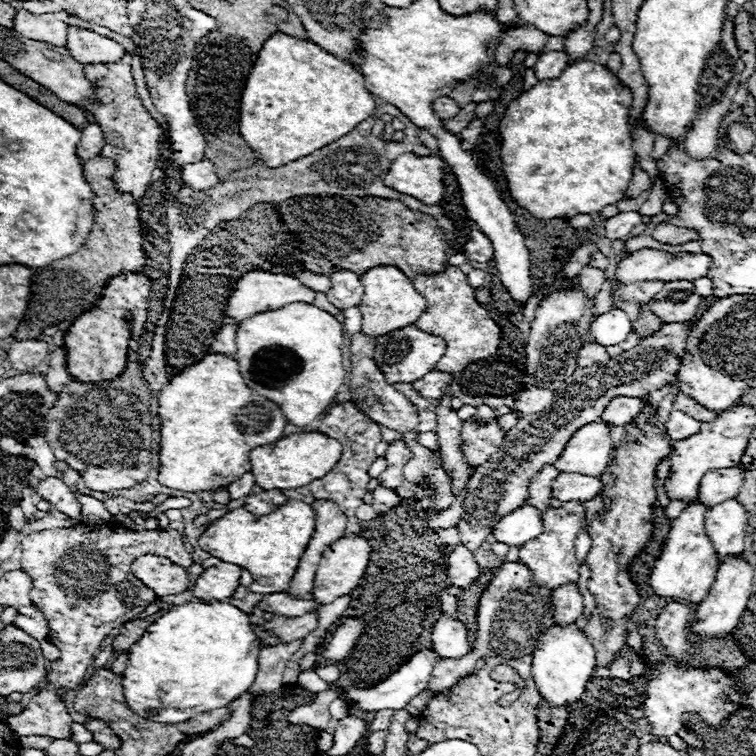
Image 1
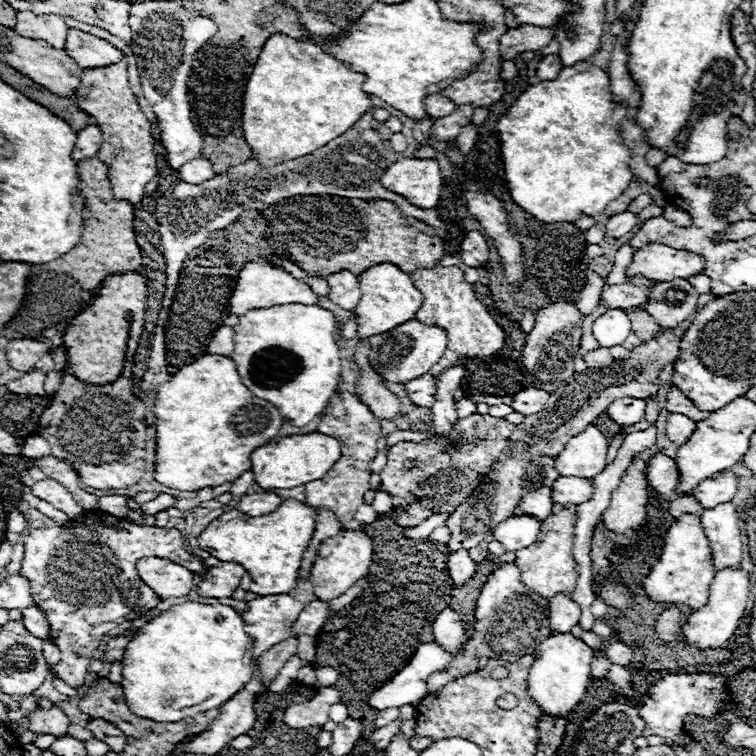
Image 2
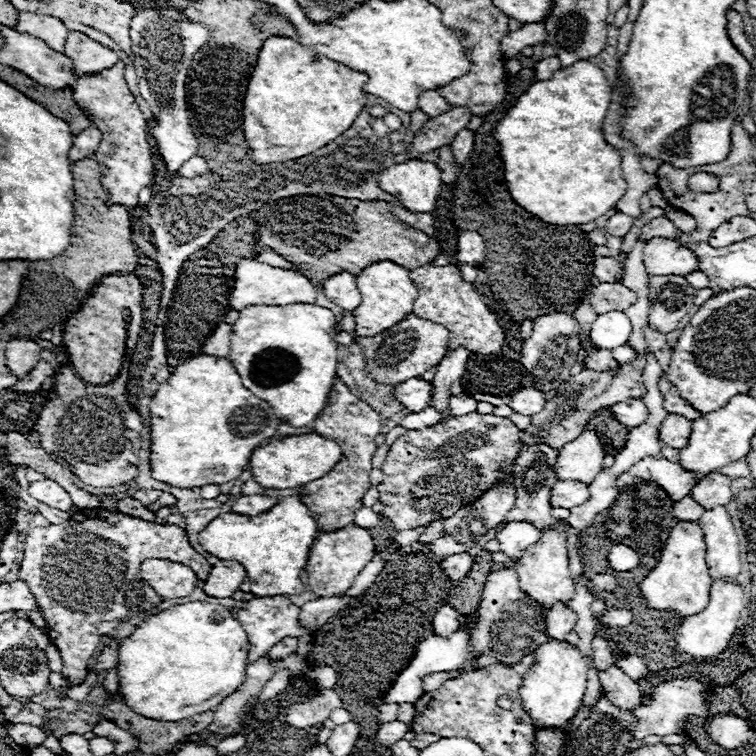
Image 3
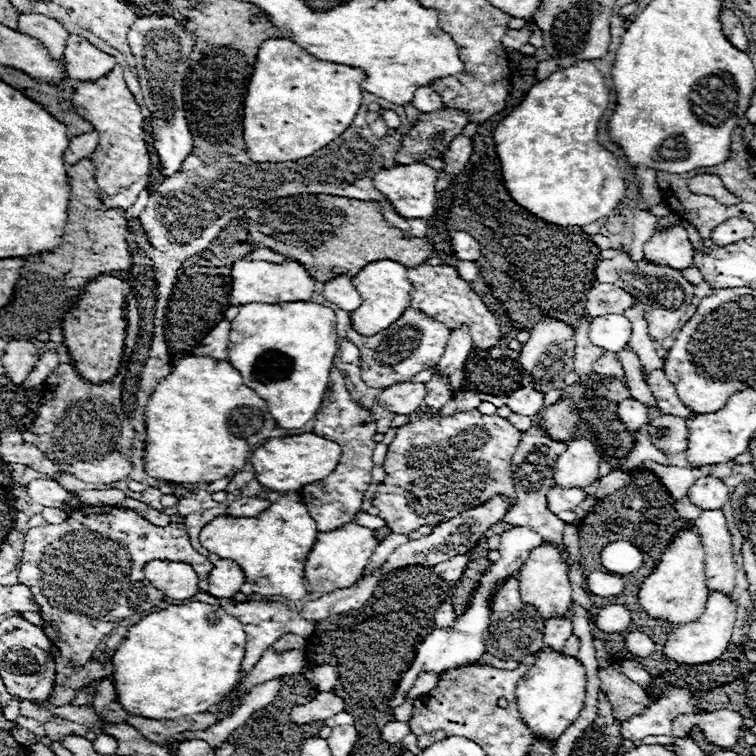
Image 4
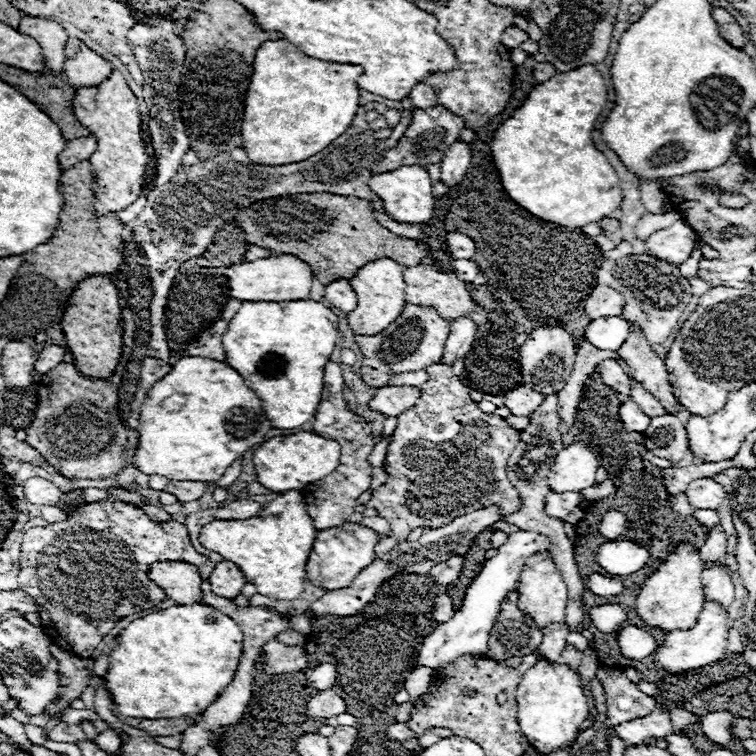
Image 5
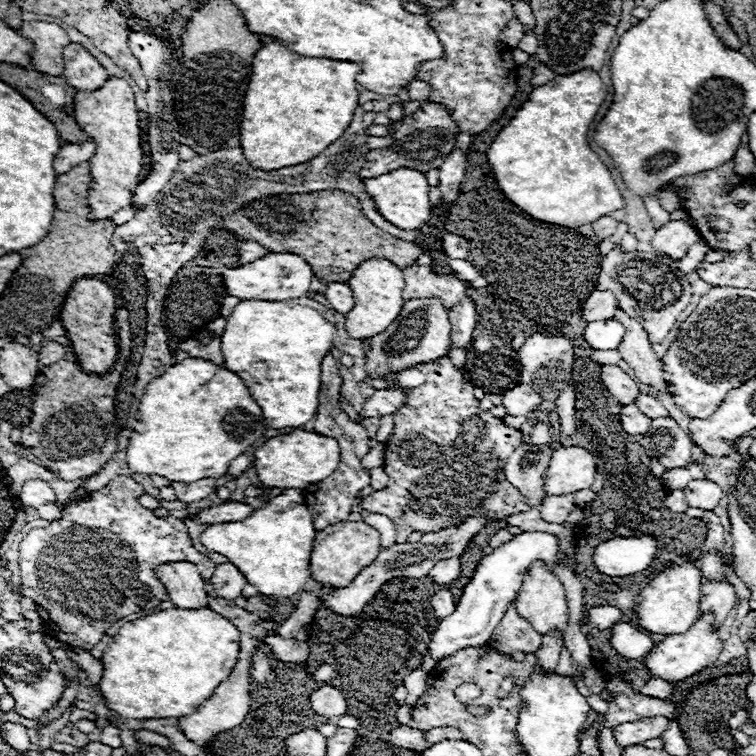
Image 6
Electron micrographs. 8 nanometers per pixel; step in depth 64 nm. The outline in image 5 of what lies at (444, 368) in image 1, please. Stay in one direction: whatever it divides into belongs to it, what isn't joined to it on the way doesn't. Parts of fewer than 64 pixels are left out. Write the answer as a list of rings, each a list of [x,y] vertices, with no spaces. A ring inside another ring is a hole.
[[[418,264],[418,266],[406,268],[404,280],[406,280],[406,302],[422,304],[422,306],[432,306],[448,322],[454,320],[454,318],[458,318],[458,316],[462,316],[462,314],[470,314],[472,320],[476,322],[476,336],[478,338],[484,336],[486,332],[490,332],[490,322],[486,318],[486,312],[472,300],[466,282],[462,282],[454,272],[440,272],[436,266]]]

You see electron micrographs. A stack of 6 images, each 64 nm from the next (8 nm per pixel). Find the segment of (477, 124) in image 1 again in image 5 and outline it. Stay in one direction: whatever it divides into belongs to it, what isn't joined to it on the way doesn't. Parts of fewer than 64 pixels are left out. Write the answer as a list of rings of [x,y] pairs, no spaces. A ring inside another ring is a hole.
[[[454,142],[444,158],[442,158],[442,174],[440,174],[440,180],[448,186],[448,190],[454,190],[458,186],[458,182],[464,178],[468,166],[470,166],[470,146],[464,144],[464,142]]]

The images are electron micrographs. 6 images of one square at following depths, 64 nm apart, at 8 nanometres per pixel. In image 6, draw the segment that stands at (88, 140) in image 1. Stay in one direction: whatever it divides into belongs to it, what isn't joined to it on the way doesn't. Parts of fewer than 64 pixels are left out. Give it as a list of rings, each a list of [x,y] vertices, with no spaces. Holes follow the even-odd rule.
[[[84,142],[84,144],[62,144],[58,150],[58,156],[54,158],[54,170],[56,174],[66,174],[80,162],[88,162],[94,156],[94,144]]]

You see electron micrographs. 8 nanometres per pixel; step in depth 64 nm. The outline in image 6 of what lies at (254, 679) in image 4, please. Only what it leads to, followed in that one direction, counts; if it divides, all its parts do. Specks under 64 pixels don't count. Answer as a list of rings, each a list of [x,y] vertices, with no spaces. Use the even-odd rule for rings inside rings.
[[[268,636],[266,644],[272,648],[276,660],[288,664],[300,664],[308,658],[308,644],[296,638],[282,638],[282,636]]]

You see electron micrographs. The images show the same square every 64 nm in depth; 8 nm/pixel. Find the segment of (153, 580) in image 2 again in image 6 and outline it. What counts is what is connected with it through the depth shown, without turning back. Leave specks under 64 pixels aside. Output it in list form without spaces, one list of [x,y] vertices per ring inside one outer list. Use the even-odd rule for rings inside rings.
[[[172,562],[162,564],[156,570],[158,578],[164,582],[170,600],[176,608],[198,610],[208,606],[208,594],[204,590],[204,580],[194,564],[190,562]]]

